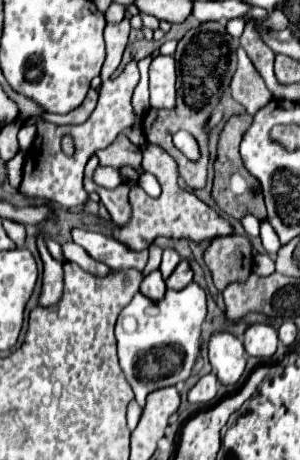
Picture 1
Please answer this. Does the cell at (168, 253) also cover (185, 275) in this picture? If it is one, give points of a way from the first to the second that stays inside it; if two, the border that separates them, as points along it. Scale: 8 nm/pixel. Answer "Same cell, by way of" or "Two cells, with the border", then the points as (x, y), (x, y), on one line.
Two cells, with the border (164, 279), (167, 279), (171, 275), (171, 272), (173, 272), (173, 270), (177, 267), (177, 264), (179, 264), (179, 262), (182, 260)

